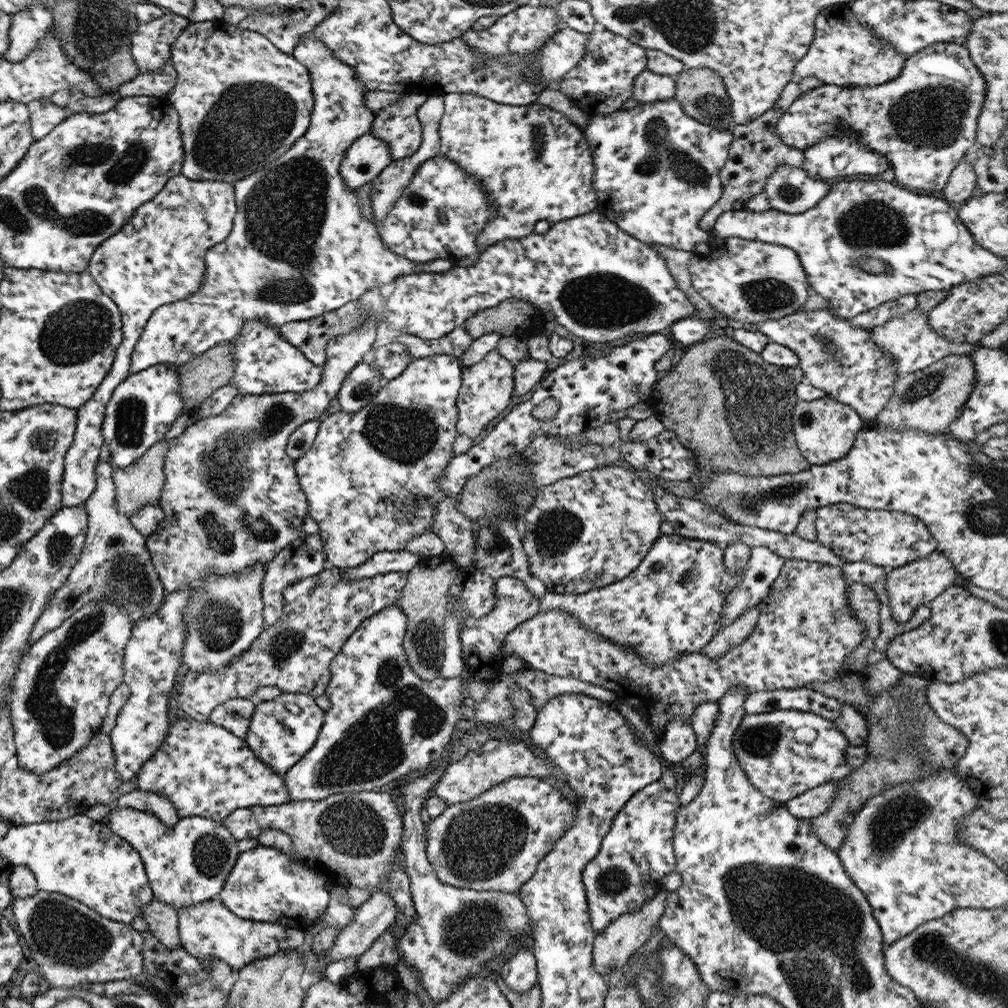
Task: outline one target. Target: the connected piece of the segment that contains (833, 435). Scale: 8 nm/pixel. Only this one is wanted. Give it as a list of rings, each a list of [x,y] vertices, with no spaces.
[[[828,395],[818,400],[799,401],[792,411],[792,420],[795,442],[802,456],[814,466],[836,462],[849,454],[850,448],[854,447],[859,430],[866,422],[854,408]]]

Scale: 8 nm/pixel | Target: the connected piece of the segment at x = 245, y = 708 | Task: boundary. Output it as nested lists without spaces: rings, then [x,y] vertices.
[[[235,698],[216,706],[208,716],[212,724],[222,726],[238,738],[246,738],[256,703],[250,698]]]

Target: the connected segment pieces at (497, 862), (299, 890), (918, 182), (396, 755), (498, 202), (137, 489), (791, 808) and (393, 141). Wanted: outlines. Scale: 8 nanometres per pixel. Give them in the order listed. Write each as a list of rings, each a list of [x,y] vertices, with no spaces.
[[[530,776],[510,778],[492,786],[472,801],[448,806],[437,818],[425,825],[426,853],[440,882],[472,890],[519,892],[522,885],[536,872],[538,863],[550,852],[554,842],[570,829],[575,820],[577,804],[565,800],[548,783]]]
[[[258,845],[253,850],[242,852],[238,856],[217,899],[222,901],[227,910],[238,918],[305,931],[318,923],[318,920],[327,912],[330,893],[326,889],[326,882],[325,877],[317,874],[300,858],[292,859],[280,850]]]
[[[937,42],[933,45],[928,45],[926,48],[913,54],[910,58],[905,59],[904,68],[898,77],[882,85],[850,88],[849,85],[836,86],[834,84],[822,84],[822,86],[818,86],[818,88],[814,88],[810,92],[801,92],[798,98],[791,104],[789,110],[784,112],[784,115],[774,124],[774,133],[778,135],[779,140],[785,145],[803,151],[820,141],[826,140],[830,135],[834,135],[834,132],[838,131],[838,129],[850,127],[858,135],[858,139],[860,139],[862,145],[868,145],[870,149],[874,149],[874,151],[878,151],[888,157],[888,161],[891,164],[891,172],[896,176],[896,183],[910,190],[919,191],[920,193],[932,193],[936,190],[940,191],[946,186],[951,172],[958,166],[958,163],[968,152],[968,149],[977,141],[978,116],[980,116],[982,108],[985,106],[984,100],[986,100],[986,80],[984,80],[982,73],[974,65],[969,48],[960,43]]]
[[[394,604],[366,618],[366,620],[346,639],[344,646],[342,646],[340,652],[336,654],[336,657],[334,657],[334,660],[332,660],[329,666],[332,678],[326,687],[325,696],[330,700],[331,706],[325,711],[325,719],[320,729],[320,734],[314,746],[312,746],[297,764],[294,764],[294,766],[283,776],[284,787],[286,788],[290,801],[318,801],[332,794],[379,790],[385,784],[397,781],[402,778],[404,774],[406,775],[408,772],[412,772],[412,770],[422,770],[422,768],[428,767],[431,762],[434,762],[434,760],[442,756],[445,749],[444,746],[451,740],[456,722],[458,722],[460,718],[464,718],[460,705],[463,701],[463,683],[467,683],[468,680],[464,680],[460,676],[454,678],[438,678],[432,681],[422,680],[422,678],[410,668],[403,648],[403,640],[407,628],[408,618],[406,618],[406,614],[404,614],[404,611],[398,605]]]
[[[451,93],[442,96],[442,98],[444,100],[445,111],[442,119],[440,119],[440,144],[442,145],[438,149],[438,155],[446,158],[446,160],[450,160],[450,162],[456,162],[462,170],[466,170],[466,173],[474,176],[484,186],[488,200],[494,202],[490,219],[488,219],[488,222],[484,225],[484,229],[476,237],[478,252],[483,253],[488,247],[492,247],[497,242],[502,242],[506,239],[514,240],[524,238],[532,234],[538,220],[547,220],[550,224],[562,222],[570,218],[576,218],[578,215],[592,212],[594,208],[597,208],[597,196],[592,186],[592,177],[594,177],[594,162],[592,162],[592,159],[594,159],[594,156],[592,156],[590,148],[588,148],[585,134],[567,116],[564,116],[562,112],[538,103],[532,103],[526,106],[512,106],[472,94]]]
[[[163,439],[146,450],[133,465],[114,469],[116,502],[126,517],[134,517],[142,506],[159,504],[169,442]]]
[[[837,782],[821,784],[785,803],[790,815],[801,820],[814,820],[831,807],[837,796]]]
[[[406,93],[398,101],[374,112],[370,133],[390,146],[392,163],[418,150],[422,126],[416,112],[426,100],[425,95]]]

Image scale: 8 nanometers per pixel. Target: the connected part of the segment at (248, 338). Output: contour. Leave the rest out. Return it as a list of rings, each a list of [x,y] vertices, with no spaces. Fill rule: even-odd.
[[[246,320],[231,344],[233,376],[229,384],[238,390],[238,395],[300,394],[313,389],[322,380],[323,368],[307,360],[298,347],[281,336],[280,327],[270,323]]]

